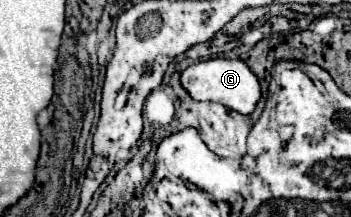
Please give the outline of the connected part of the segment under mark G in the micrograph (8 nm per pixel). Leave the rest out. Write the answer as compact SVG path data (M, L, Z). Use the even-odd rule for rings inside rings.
M208 59L182 71L182 87L196 101L216 101L242 115L250 115L262 97L262 87L254 71L242 59Z

